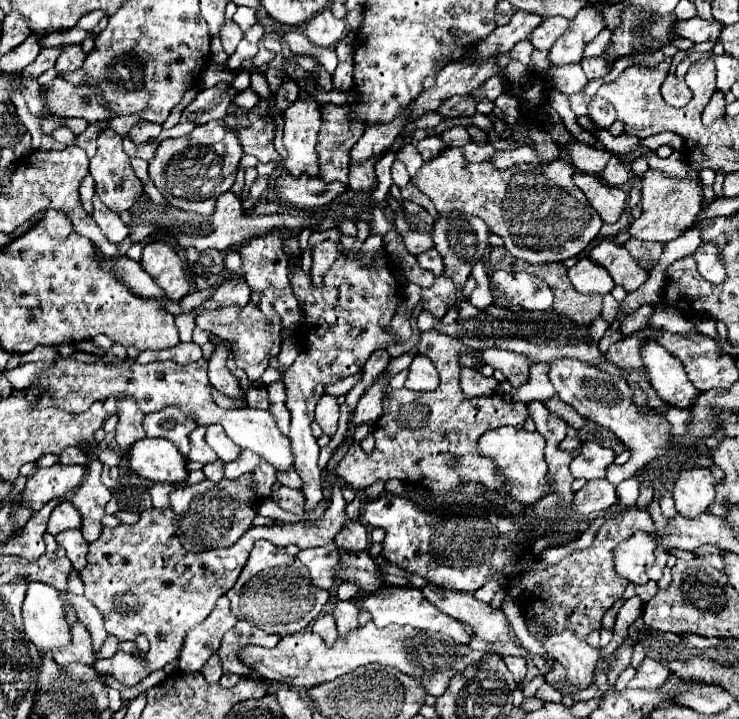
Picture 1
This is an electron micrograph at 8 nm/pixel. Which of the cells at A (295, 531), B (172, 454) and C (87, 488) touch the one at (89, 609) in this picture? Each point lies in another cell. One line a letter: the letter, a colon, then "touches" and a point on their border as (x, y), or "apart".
A: touches (99, 611)
B: apart
C: apart

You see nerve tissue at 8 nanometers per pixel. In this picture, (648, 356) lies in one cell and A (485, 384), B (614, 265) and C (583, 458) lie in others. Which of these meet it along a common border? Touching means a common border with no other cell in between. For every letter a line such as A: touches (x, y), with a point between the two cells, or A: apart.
A: apart
B: apart
C: apart

